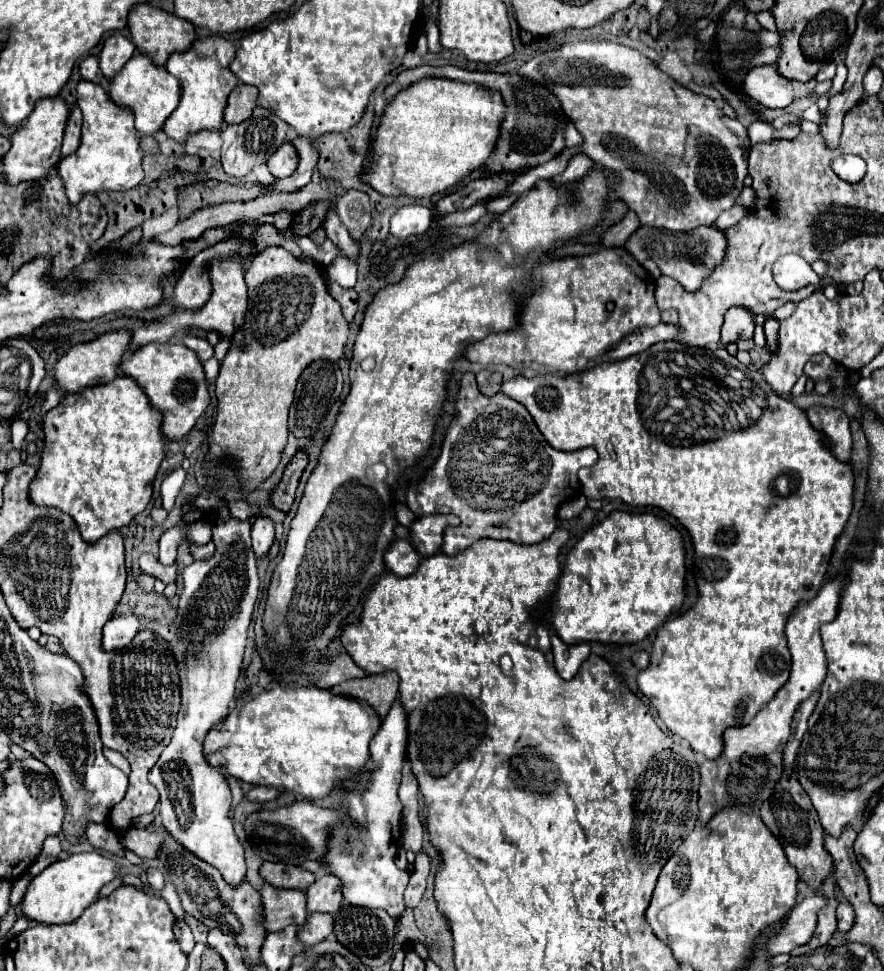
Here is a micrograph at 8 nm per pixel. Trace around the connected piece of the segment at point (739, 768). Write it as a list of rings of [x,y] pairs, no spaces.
[[[845,560],[845,566],[841,572],[837,572],[835,578],[827,580],[821,590],[815,594],[815,598],[805,600],[803,604],[797,604],[793,614],[789,616],[789,622],[785,626],[785,634],[789,640],[789,652],[791,652],[791,678],[787,684],[769,700],[767,706],[763,706],[751,724],[747,726],[735,726],[725,730],[725,752],[717,760],[709,760],[701,764],[701,786],[699,786],[699,820],[707,824],[717,812],[725,808],[737,808],[741,812],[759,812],[759,804],[763,804],[765,798],[775,792],[775,784],[781,780],[783,774],[783,748],[791,734],[791,720],[797,712],[799,704],[807,700],[813,692],[817,692],[825,680],[827,664],[825,664],[825,652],[823,642],[819,636],[819,628],[835,618],[835,612],[839,610],[841,592],[847,586],[847,576],[853,560]]]

